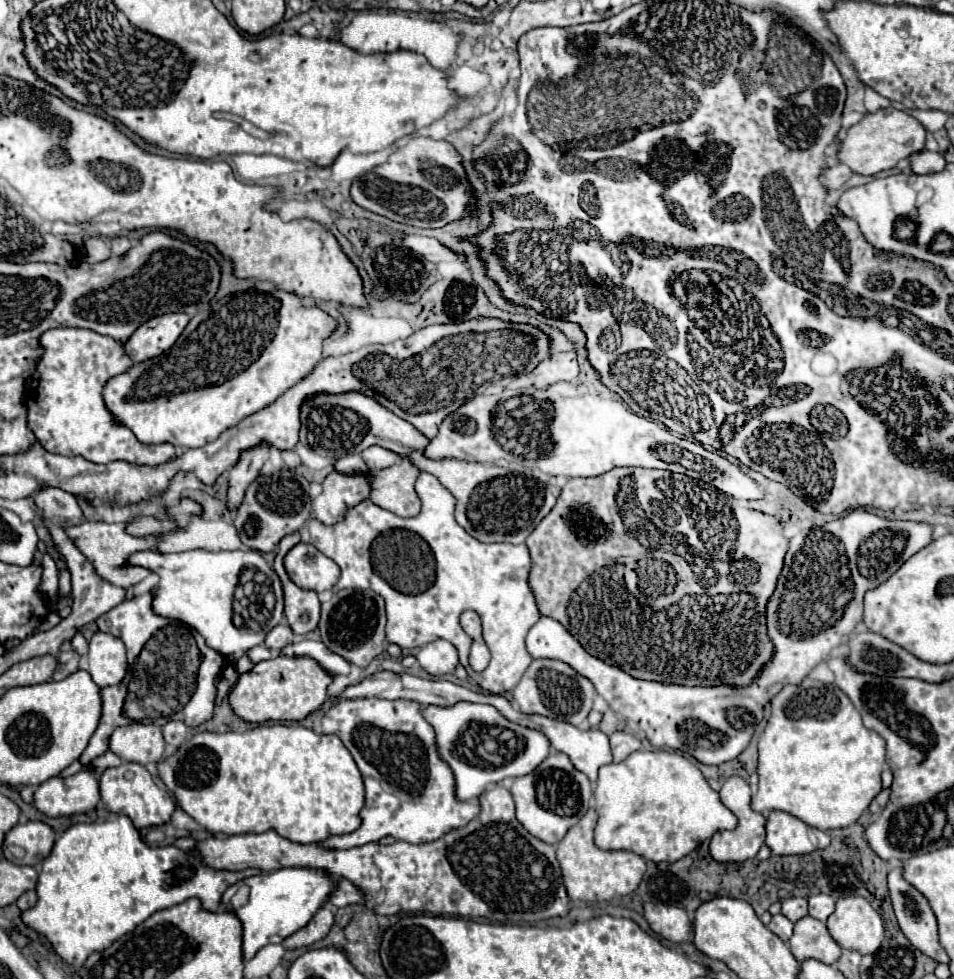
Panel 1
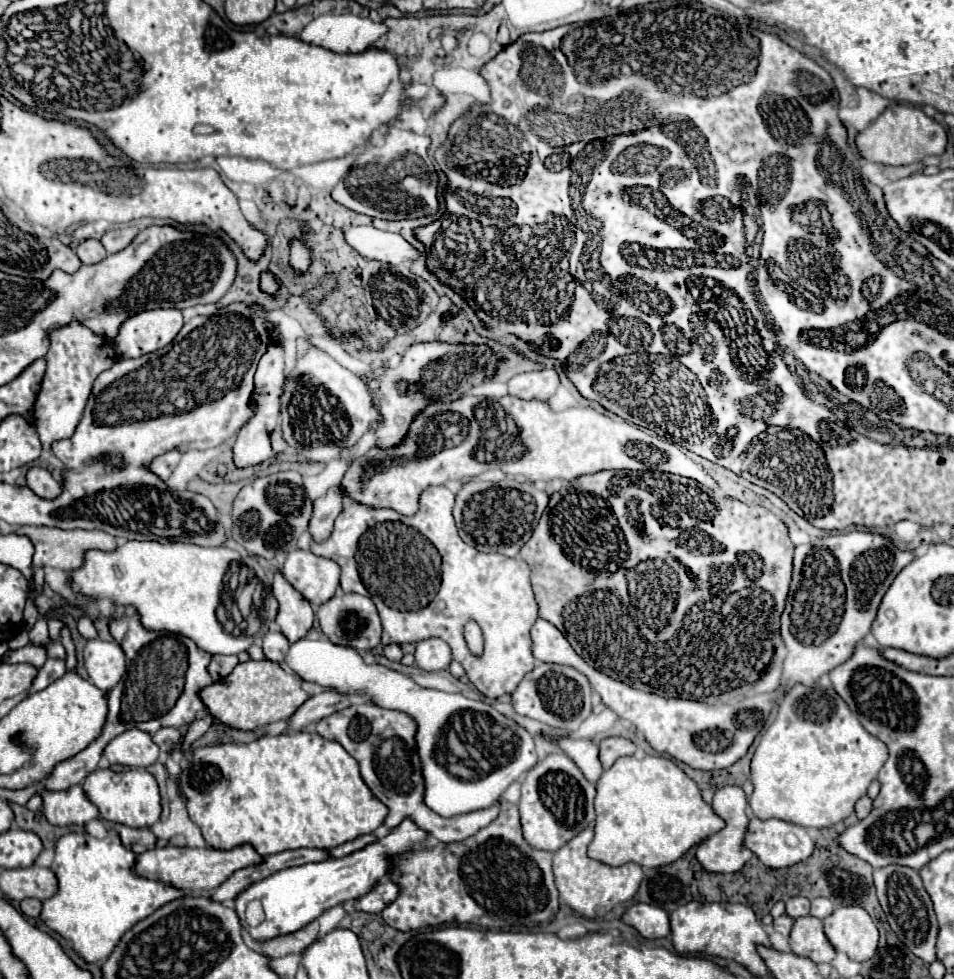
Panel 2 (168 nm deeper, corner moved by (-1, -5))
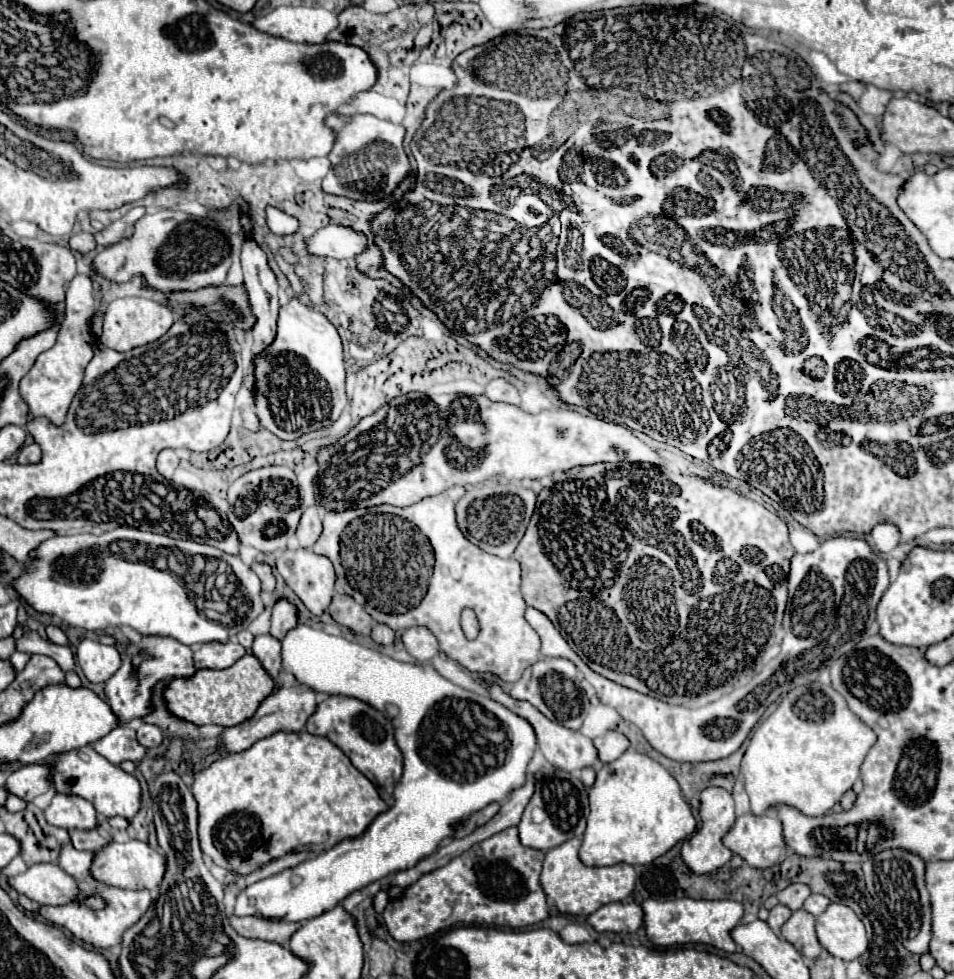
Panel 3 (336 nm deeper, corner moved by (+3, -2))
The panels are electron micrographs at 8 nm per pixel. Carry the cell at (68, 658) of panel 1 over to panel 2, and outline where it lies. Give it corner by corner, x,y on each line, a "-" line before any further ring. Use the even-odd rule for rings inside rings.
48,659
48,661
38,669
38,675
36,675
36,679
32,681
30,693
48,687
48,685
54,683
56,679
60,679
64,673
66,673
66,663
64,663
62,659

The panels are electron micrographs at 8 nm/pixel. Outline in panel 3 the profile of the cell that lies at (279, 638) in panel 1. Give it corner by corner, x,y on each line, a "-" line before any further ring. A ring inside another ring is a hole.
264,634
264,636
256,636
254,638
254,644
252,644
252,652
254,656
260,660
260,664
266,668
266,672
276,678
280,668
282,668
282,658
280,658
280,642
270,636
270,634

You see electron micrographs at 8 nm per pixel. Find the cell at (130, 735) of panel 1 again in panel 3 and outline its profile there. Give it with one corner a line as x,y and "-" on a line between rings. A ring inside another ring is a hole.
118,724
112,732
100,738
94,750
112,764
120,764
124,760
140,762
146,756
146,748
142,748
142,744
138,744
136,740
136,730
122,724

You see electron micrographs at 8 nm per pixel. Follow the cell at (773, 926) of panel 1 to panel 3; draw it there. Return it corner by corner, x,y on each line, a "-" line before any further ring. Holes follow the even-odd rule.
782,904
774,906
774,908
770,910
768,926
770,926
770,928
780,928
780,926
790,918
790,914
792,914
792,910
790,910
790,908
786,908
786,906
782,906

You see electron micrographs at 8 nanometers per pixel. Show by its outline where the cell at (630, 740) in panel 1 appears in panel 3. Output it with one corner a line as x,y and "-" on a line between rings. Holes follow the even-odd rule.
608,732
608,734
600,736
600,738
596,738
594,746
598,750
598,760
602,764
610,764
610,762
614,762
618,756
622,756
628,750
630,742
620,732

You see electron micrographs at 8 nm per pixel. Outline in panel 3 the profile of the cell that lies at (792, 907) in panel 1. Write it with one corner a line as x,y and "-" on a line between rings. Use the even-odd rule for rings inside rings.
792,884
792,886
784,888
782,892
778,892
780,904
788,906
790,910
800,910
802,904
804,904
804,900
806,900
808,896
810,896
810,890
808,890
808,886
804,886
804,884

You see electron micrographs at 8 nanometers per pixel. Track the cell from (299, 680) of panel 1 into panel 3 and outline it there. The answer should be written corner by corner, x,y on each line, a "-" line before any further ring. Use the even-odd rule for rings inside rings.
246,654
230,668
224,670
198,670
194,676
172,680
166,688
164,696
168,708
174,716
194,722
194,724
218,724
218,726
238,726
258,710
258,704
266,700
266,696
276,692
276,684
272,676
262,668
256,656

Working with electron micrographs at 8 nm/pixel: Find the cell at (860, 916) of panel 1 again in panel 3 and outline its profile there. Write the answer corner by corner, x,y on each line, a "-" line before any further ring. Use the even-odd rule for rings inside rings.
830,904
826,912
816,918
816,934
820,944
842,960
856,960
868,948
862,920
844,904

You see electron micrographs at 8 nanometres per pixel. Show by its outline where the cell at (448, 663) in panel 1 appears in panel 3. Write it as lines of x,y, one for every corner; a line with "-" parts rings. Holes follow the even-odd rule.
422,626
408,628
402,634
402,642
404,642
404,648
408,650
408,654
418,662
428,662
440,652
436,636
428,628
422,628

